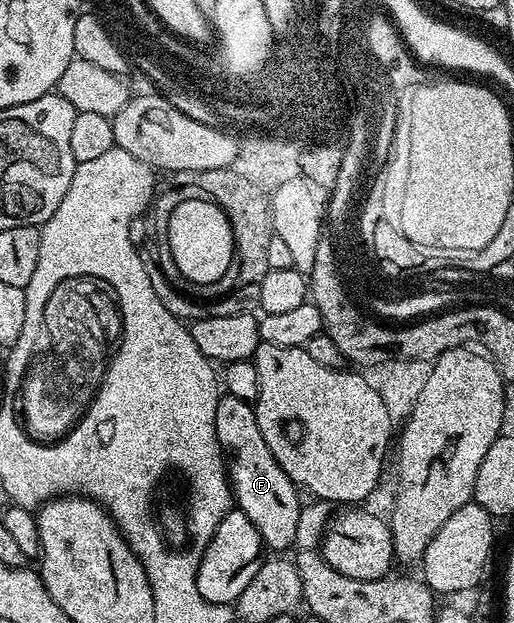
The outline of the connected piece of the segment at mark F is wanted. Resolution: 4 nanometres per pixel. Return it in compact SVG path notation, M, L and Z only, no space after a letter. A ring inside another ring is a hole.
M227 394L221 395L216 403L214 426L216 437L226 457L235 507L242 514L246 514L250 522L254 522L254 528L258 530L265 549L272 551L273 548L276 551L273 553L283 553L280 552L283 548L296 544L298 518L302 507L298 486L289 478L286 470L278 466L274 454L270 454L270 446L263 444L262 430L258 430L256 410L249 401Z

